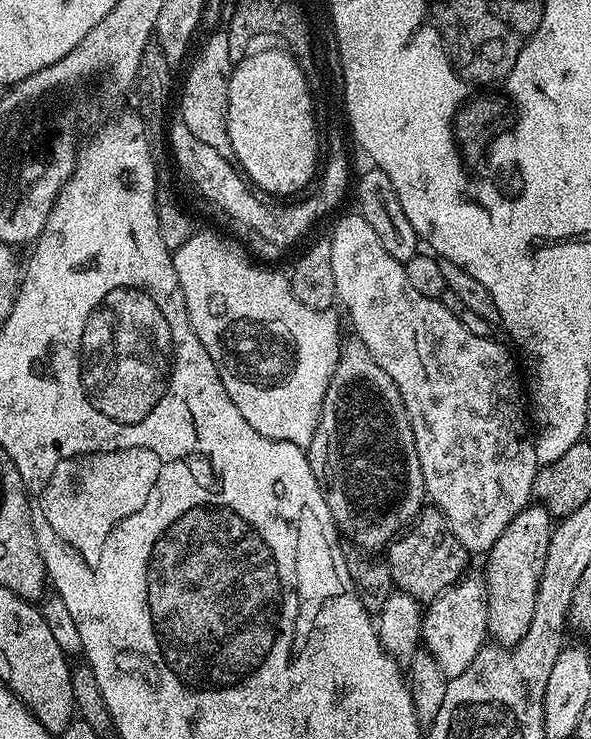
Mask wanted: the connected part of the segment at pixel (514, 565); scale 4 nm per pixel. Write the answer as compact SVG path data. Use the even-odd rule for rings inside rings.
M539 502L529 503L498 534L498 542L486 553L488 576L486 595L488 597L488 634L497 645L514 646L530 628L534 618L534 606L538 602L538 586L542 570L546 566L546 550L554 527L554 517Z

